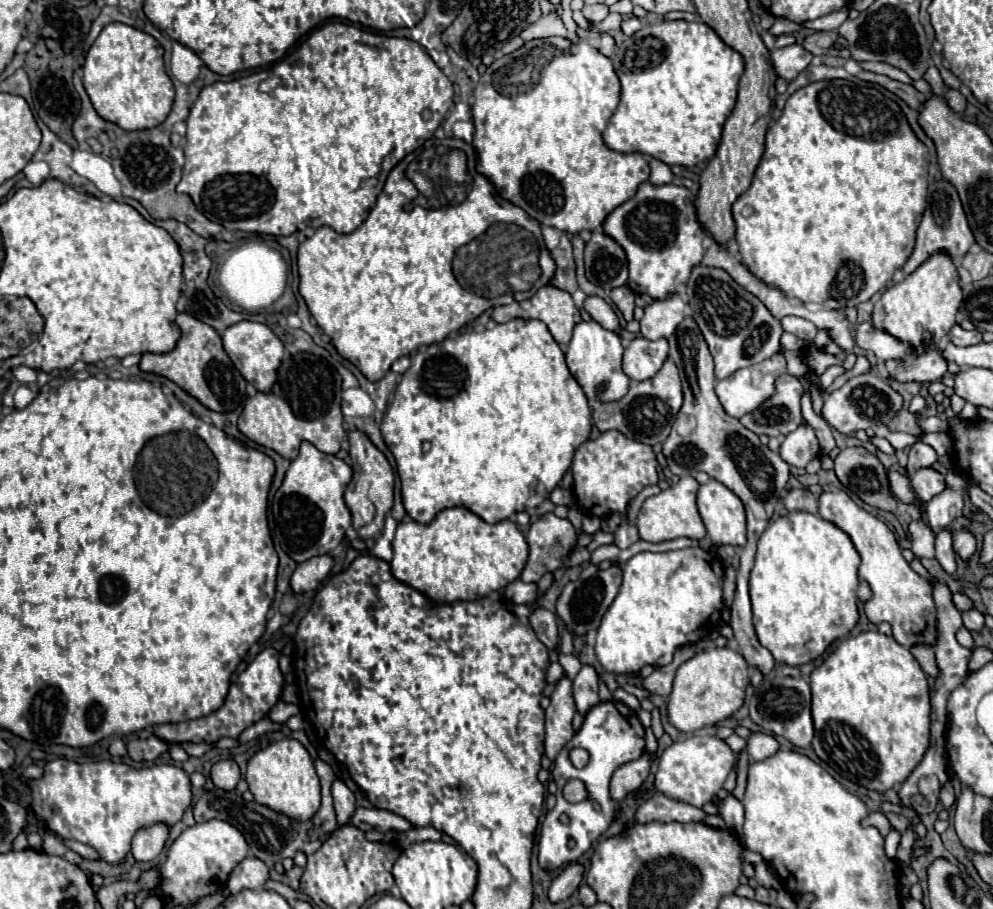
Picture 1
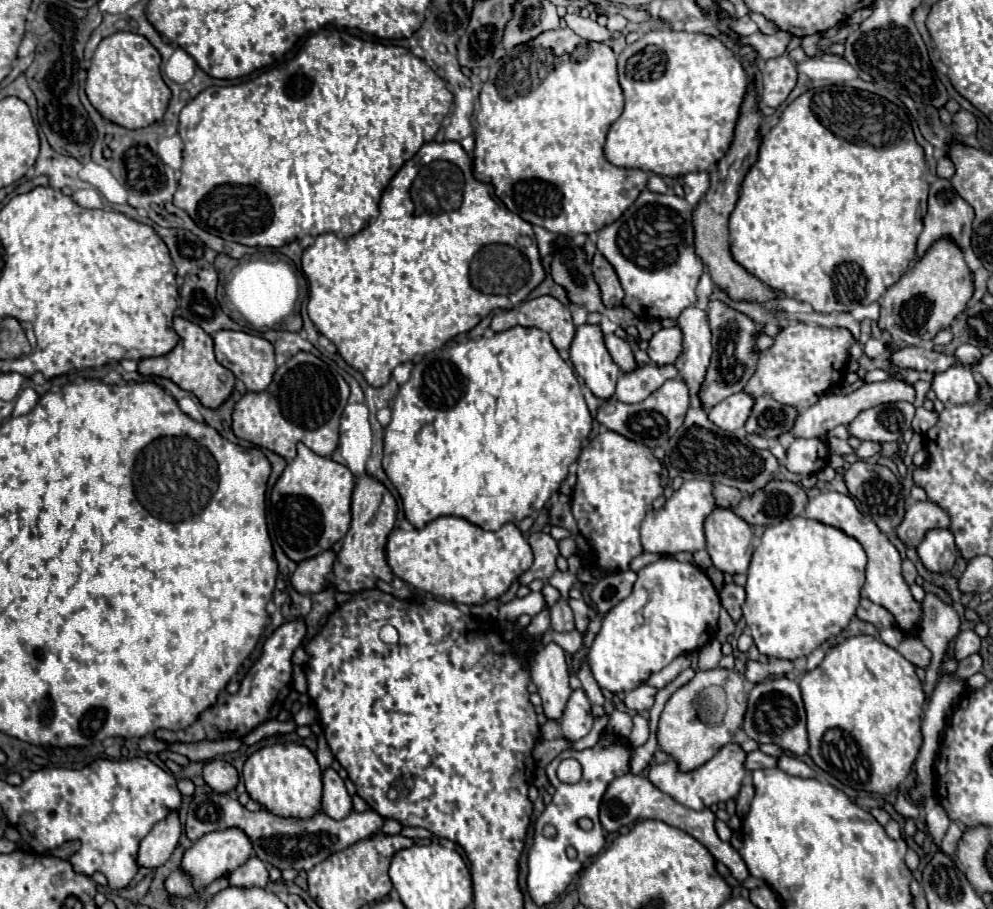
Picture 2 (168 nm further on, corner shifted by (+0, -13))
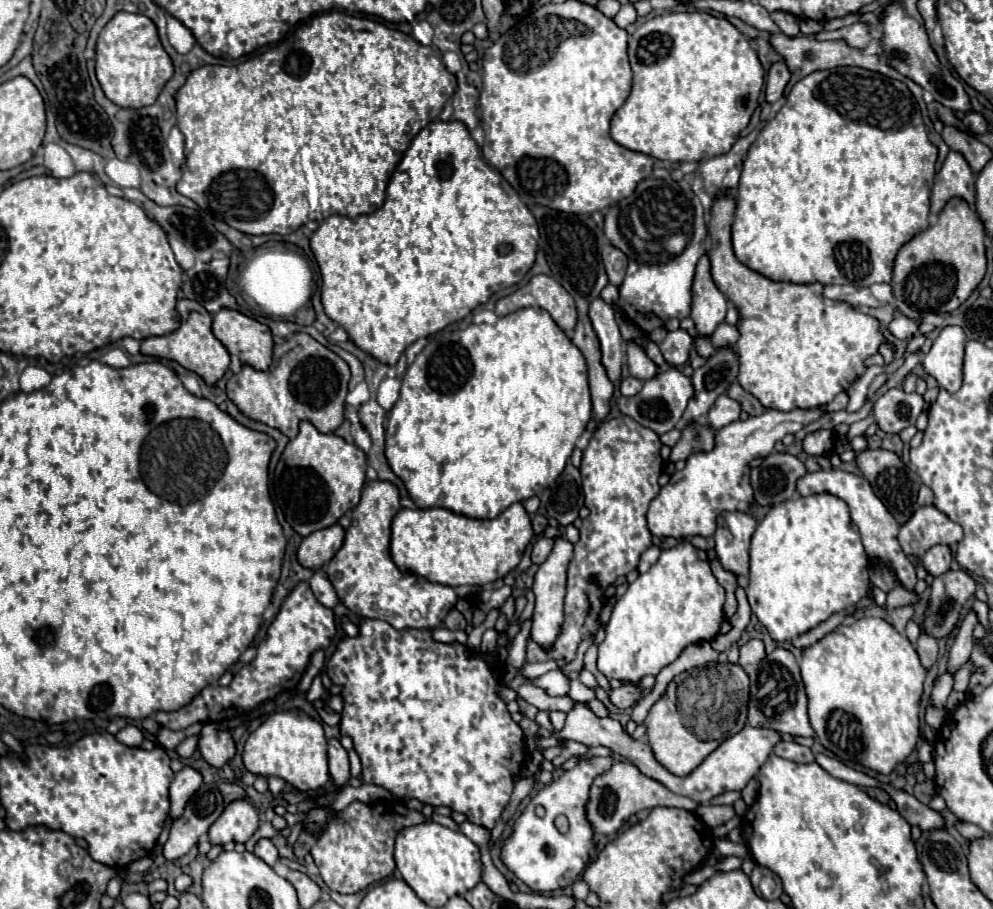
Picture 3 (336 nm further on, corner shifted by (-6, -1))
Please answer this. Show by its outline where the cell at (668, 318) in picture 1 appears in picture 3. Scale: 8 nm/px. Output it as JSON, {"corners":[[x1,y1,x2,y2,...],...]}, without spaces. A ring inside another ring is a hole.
{"corners":[[677,329,669,331,667,339,661,343,661,353,669,365,681,367,683,363,689,361,691,347,693,347,693,337,685,329]]}

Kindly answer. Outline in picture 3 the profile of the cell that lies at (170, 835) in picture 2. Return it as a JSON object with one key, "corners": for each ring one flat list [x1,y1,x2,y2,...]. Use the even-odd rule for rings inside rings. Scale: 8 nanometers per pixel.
{"corners":[[183,767,179,773,175,773,175,779,169,787,169,797,171,797,169,815,173,819,177,819,183,813,183,807,187,805,189,797,201,787,201,783,203,783,203,775,193,767]]}

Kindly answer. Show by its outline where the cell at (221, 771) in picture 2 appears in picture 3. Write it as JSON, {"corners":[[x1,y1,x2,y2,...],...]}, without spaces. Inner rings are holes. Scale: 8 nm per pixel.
{"corners":[[203,723,199,733,199,751,213,767,223,767,235,755,235,743,229,731,217,729,217,723]]}

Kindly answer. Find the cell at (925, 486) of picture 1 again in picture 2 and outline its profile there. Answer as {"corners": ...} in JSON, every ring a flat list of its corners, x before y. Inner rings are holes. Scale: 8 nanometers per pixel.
{"corners":[[929,499,915,501,897,527,897,535,903,543,917,547,929,527,949,527,949,515]]}

